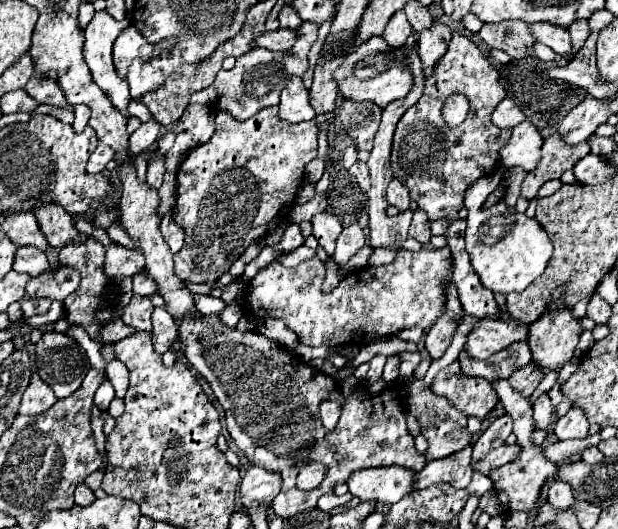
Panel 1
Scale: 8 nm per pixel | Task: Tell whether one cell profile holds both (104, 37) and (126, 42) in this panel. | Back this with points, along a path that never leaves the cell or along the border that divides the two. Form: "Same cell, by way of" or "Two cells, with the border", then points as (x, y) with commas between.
Two cells, with the border (125, 78), (118, 76), (114, 66), (113, 47), (120, 32), (127, 28), (130, 22)

